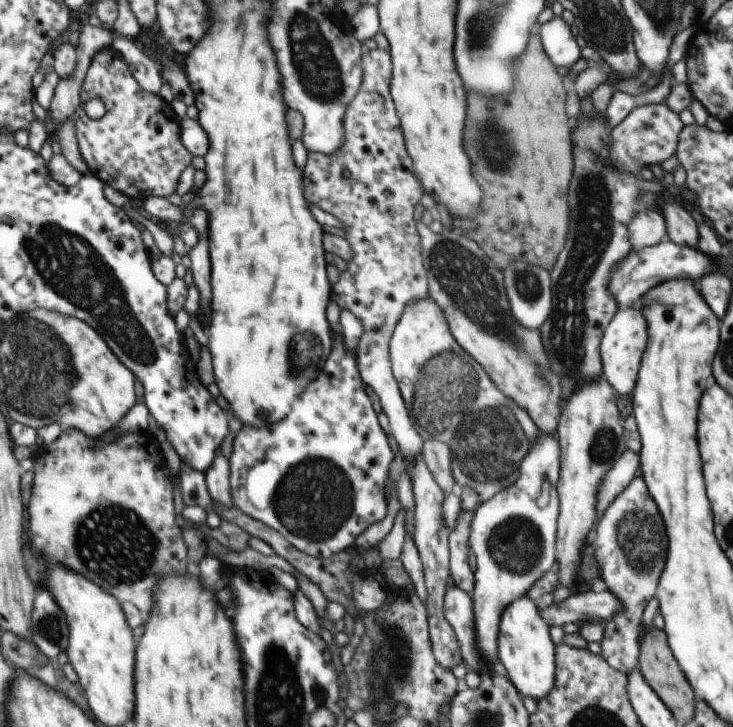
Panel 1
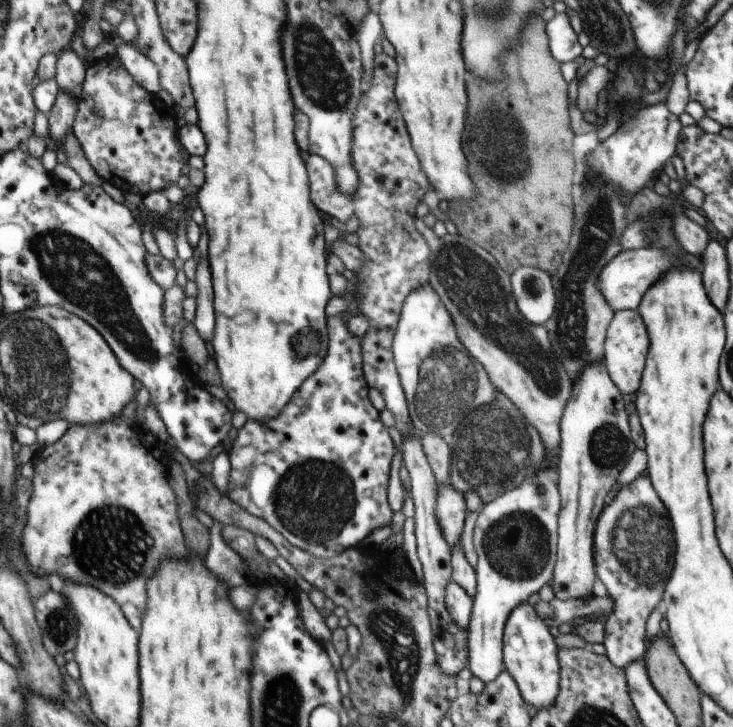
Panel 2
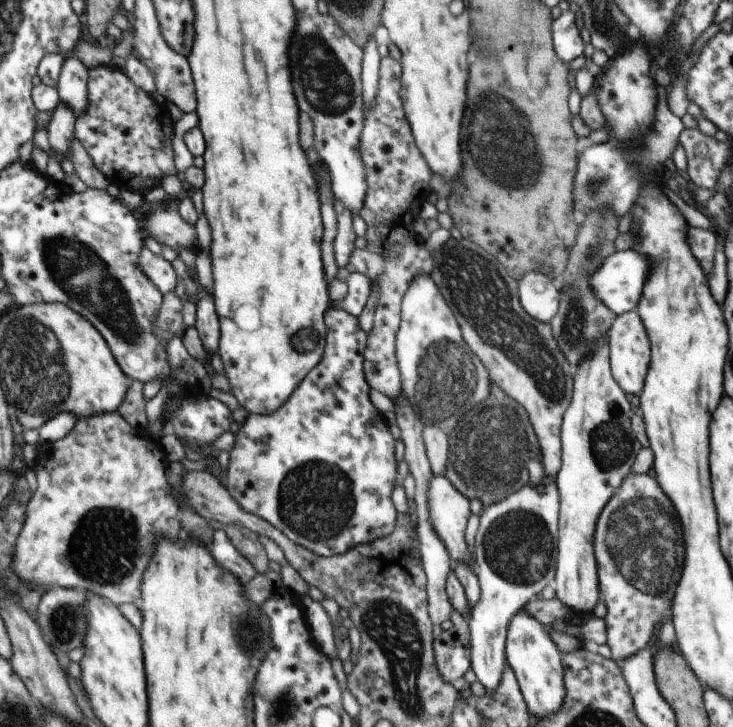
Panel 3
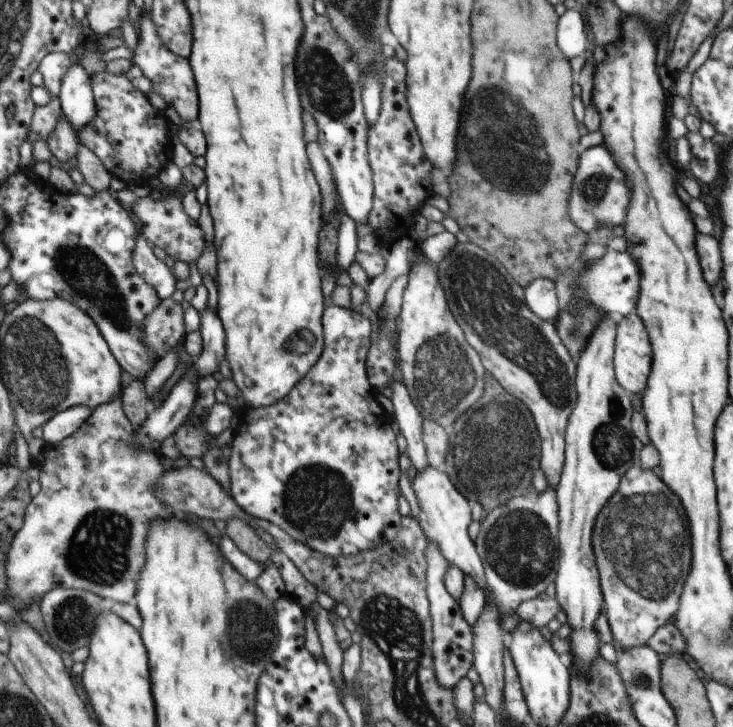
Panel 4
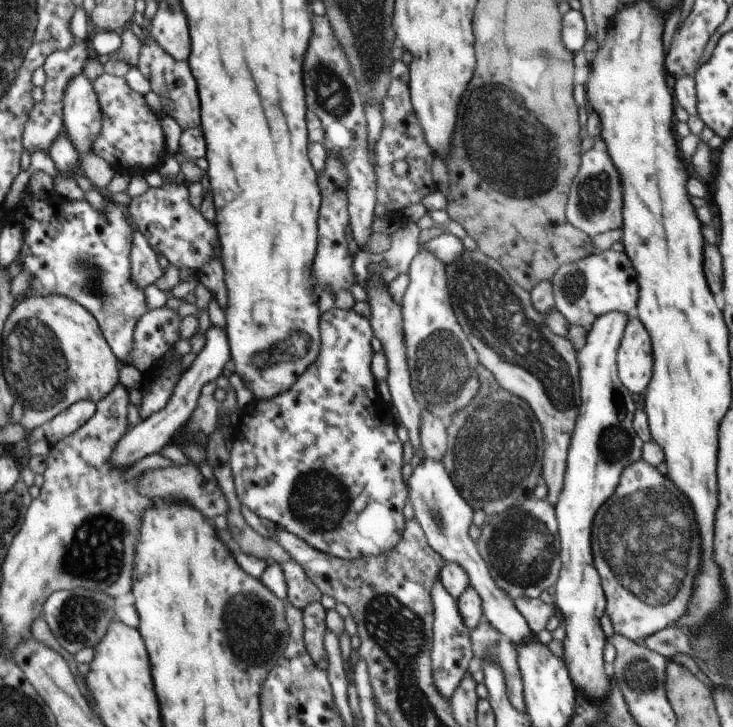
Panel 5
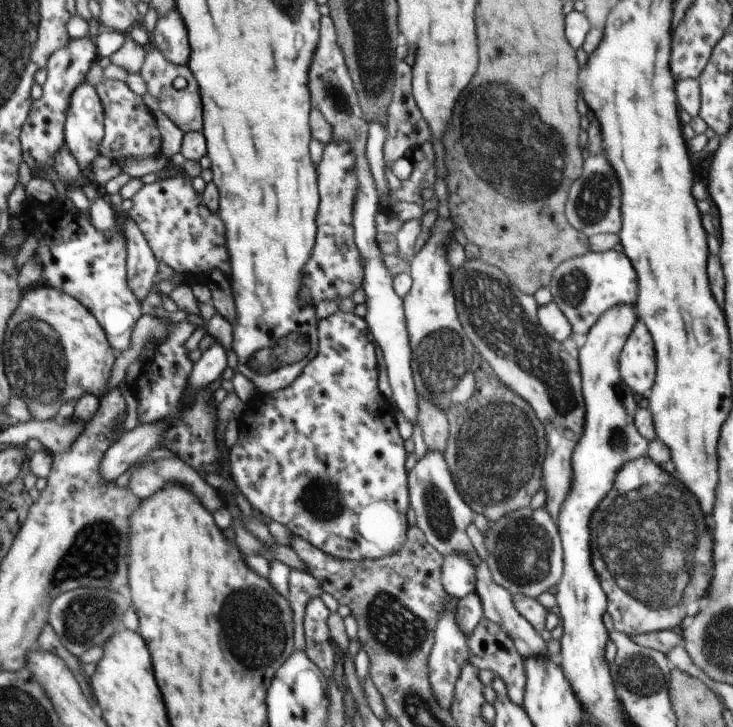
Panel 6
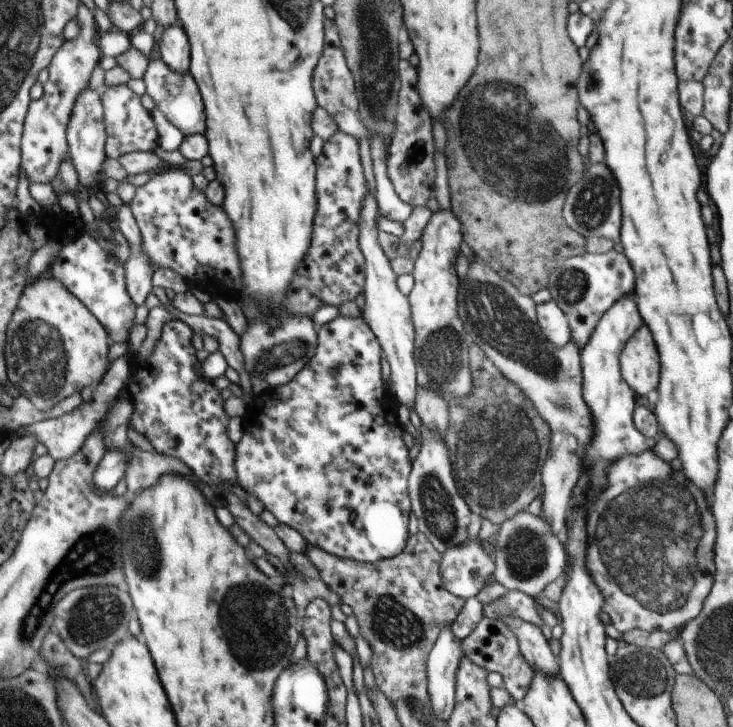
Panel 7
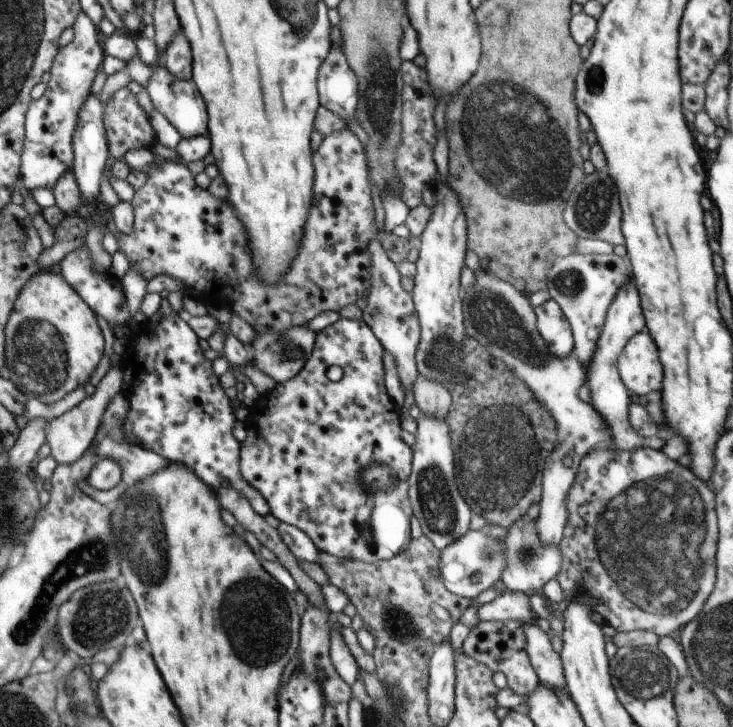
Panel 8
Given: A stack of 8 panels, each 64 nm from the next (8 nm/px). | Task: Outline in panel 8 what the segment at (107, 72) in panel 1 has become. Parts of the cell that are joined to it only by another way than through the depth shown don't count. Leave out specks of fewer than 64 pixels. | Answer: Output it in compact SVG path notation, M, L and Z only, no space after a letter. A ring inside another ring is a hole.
M127 88L115 91L103 108L103 124L107 133L107 150L114 159L120 159L133 149L153 149L155 133L146 112L140 108L136 96Z

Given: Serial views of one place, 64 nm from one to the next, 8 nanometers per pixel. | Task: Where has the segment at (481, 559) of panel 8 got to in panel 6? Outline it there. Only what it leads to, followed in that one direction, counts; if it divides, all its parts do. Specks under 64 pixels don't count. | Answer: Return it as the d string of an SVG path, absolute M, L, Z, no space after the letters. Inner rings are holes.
M452 554L443 558L441 584L448 596L456 600L474 590L475 569L467 555Z

